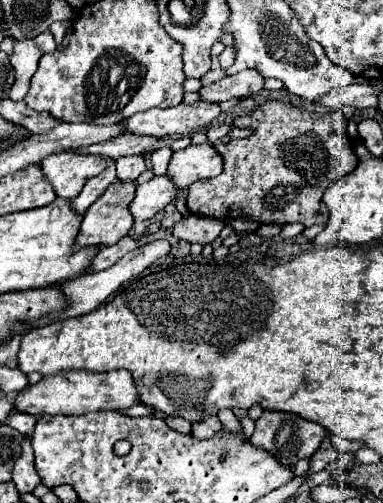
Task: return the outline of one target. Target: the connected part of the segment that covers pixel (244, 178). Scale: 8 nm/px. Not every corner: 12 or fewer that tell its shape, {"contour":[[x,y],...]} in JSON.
{"contour":[[272,100],[214,144],[190,212],[326,224],[358,164],[342,112]]}

